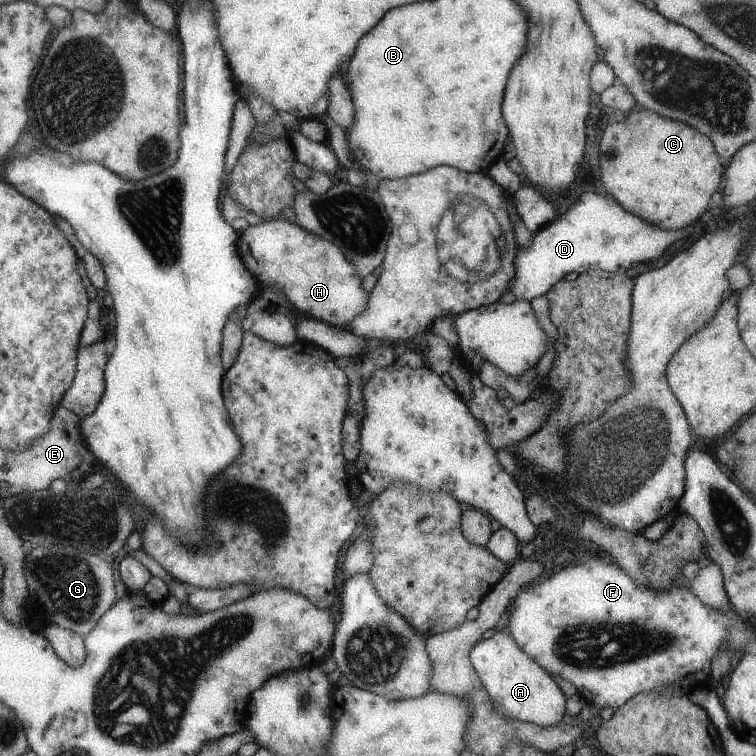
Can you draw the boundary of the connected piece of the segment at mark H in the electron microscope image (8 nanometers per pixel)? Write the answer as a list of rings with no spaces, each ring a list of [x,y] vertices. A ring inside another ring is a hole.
[[[265,219],[254,226],[247,226],[239,233],[238,250],[242,254],[243,262],[246,263],[247,270],[255,275],[264,286],[279,286],[281,292],[285,294],[287,301],[295,306],[297,312],[317,319],[331,327],[342,329],[351,322],[361,310],[367,306],[369,292],[362,288],[362,279],[359,274],[355,274],[355,266],[347,260],[346,255],[339,250],[339,246],[323,240],[309,230],[301,228],[291,220]]]

